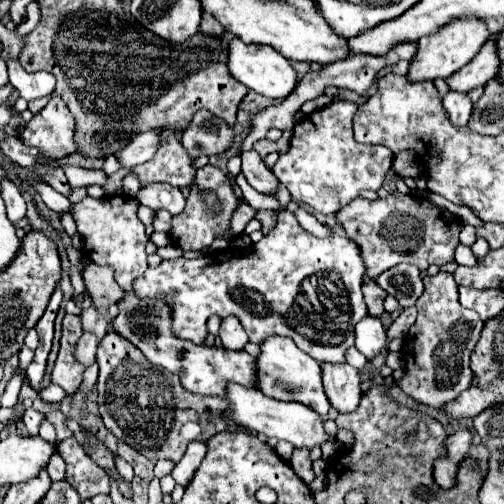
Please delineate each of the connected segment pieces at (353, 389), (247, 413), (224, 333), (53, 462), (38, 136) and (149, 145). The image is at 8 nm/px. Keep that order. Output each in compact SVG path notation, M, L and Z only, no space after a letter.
M322 364L324 392L330 404L340 412L354 412L362 398L360 372L350 364Z
M230 384L224 398L230 402L230 412L226 412L226 418L260 434L266 434L268 438L286 440L294 448L308 448L308 450L332 440L332 436L324 430L324 420L312 408L300 402L280 402L270 396L264 396L258 388L242 388L240 384Z
M232 316L230 320L222 320L220 340L226 350L244 350L248 336L246 336L242 324L238 324L238 320L234 320L234 316Z
M53 454L47 466L47 472L51 481L59 481L65 478L65 462L59 454Z
M54 96L22 132L22 142L42 150L42 158L60 160L78 152L74 142L74 116L66 104Z
M142 132L138 136L134 136L134 140L130 140L128 146L124 146L122 150L118 150L114 156L120 162L122 168L130 170L132 166L138 166L146 160L150 160L150 156L154 156L154 144L158 144L158 132Z

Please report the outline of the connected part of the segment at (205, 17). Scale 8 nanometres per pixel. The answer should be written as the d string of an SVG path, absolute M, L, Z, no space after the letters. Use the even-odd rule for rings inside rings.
M202 12L202 22L200 22L200 32L208 32L208 34L222 34L222 26L220 26L220 22L214 18L214 16L210 16L208 12Z

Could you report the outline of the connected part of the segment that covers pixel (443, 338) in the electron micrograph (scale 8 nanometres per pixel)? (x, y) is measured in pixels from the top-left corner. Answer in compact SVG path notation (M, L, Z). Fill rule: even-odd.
M438 272L436 276L424 276L424 294L420 296L416 310L418 318L406 334L402 358L404 358L404 376L396 380L402 392L414 398L420 404L438 408L440 404L450 402L458 392L470 388L472 370L470 354L480 338L482 320L476 312L462 308L458 302L458 284L450 272Z

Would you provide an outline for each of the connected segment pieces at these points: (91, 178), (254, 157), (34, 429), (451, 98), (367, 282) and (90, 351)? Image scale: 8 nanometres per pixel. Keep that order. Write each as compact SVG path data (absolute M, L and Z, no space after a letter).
M62 164L62 170L70 182L72 188L80 186L92 186L92 184L104 184L106 174L102 170L90 170L90 168L80 168L74 164Z
M250 150L250 152L242 152L240 154L242 158L242 176L246 178L246 182L262 192L262 194L270 194L270 192L276 192L278 188L278 178L272 176L272 172L264 166L260 154L256 150Z
M28 408L28 410L24 412L24 416L22 416L22 422L26 424L28 434L32 434L32 436L38 434L38 426L40 426L42 420L44 420L44 414L40 414L40 412L32 410L32 408Z
M450 90L442 102L444 102L444 108L448 110L452 124L458 124L458 126L468 124L468 118L472 114L472 102L470 102L468 94L460 94L460 92Z
M364 278L364 284L362 284L362 292L364 292L364 300L366 300L366 306L368 306L368 314L370 316L380 316L384 312L382 308L382 302L384 298L388 296L382 288L378 288L378 284L372 280L372 278Z
M82 334L82 338L78 340L76 346L76 356L78 360L82 360L82 364L90 364L96 360L96 348L98 348L98 338L94 334Z

